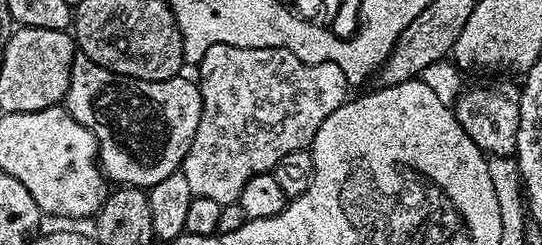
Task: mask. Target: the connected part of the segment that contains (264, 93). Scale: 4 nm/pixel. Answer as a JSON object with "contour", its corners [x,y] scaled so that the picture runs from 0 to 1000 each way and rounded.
{"contour":[[[397,180],[369,241],[365,290],[373,473],[365,531],[358,531],[358,580],[351,580],[336,698],[356,800],[395,808],[395,824],[408,841],[437,829],[446,759],[454,759],[465,718],[500,702],[528,629],[568,604],[579,547],[587,547],[587,514],[594,514],[594,498],[646,392],[638,302],[631,302],[616,253],[566,261],[526,196],[441,196]]]}

